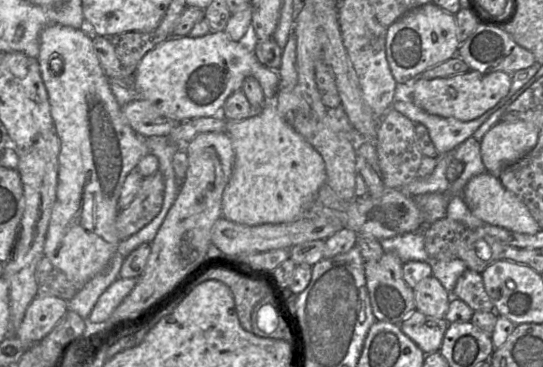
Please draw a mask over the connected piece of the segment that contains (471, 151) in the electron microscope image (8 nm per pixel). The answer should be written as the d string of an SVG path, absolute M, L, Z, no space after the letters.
M473 137L468 138L453 150L453 161L464 164L464 170L459 178L451 184L448 193L452 196L462 196L463 189L468 181L479 174L486 172L481 156L481 142Z

